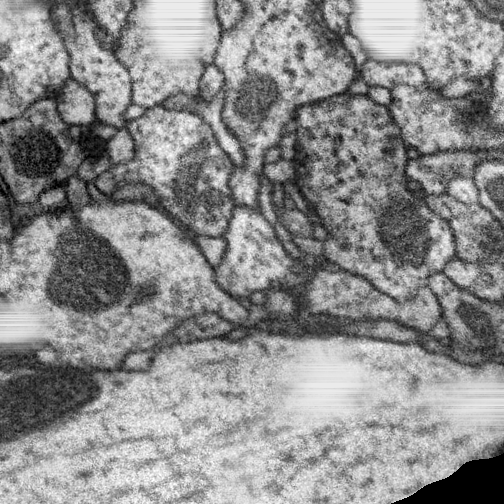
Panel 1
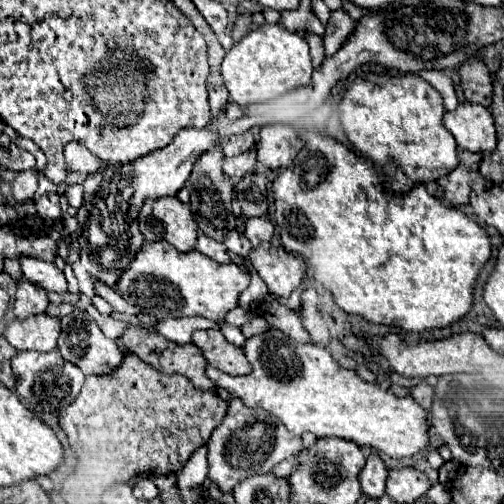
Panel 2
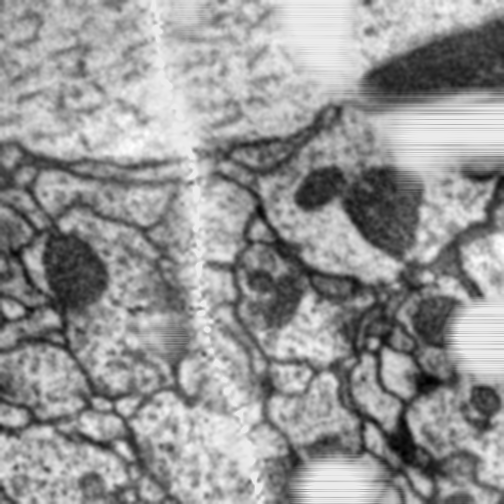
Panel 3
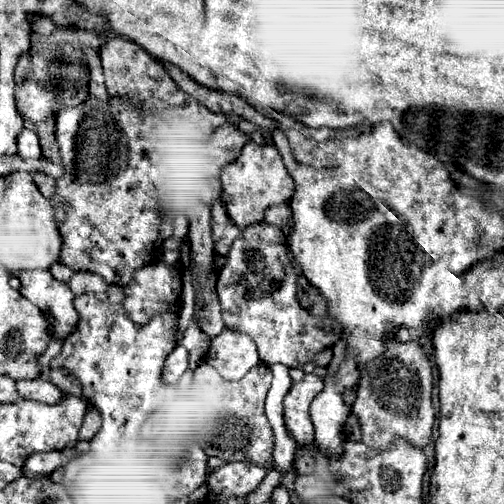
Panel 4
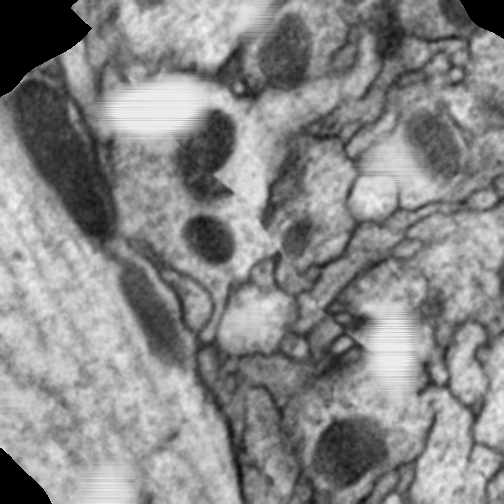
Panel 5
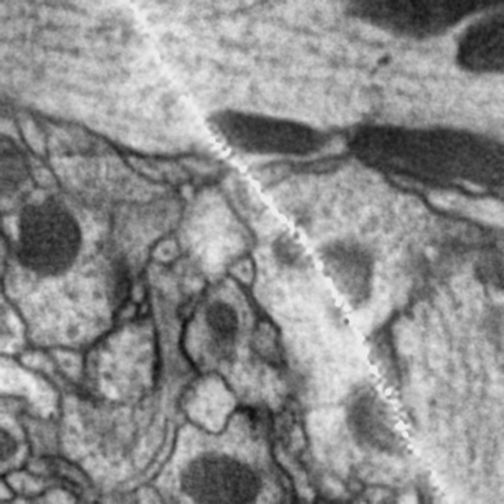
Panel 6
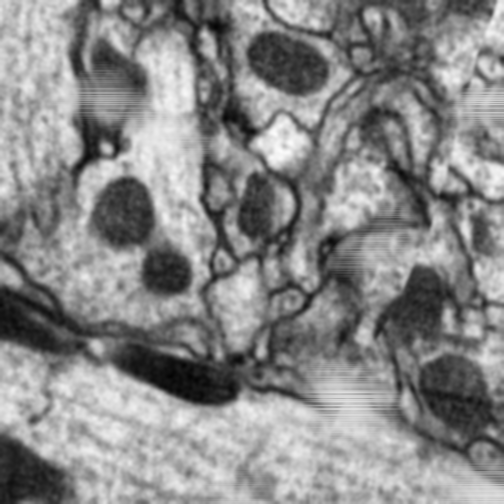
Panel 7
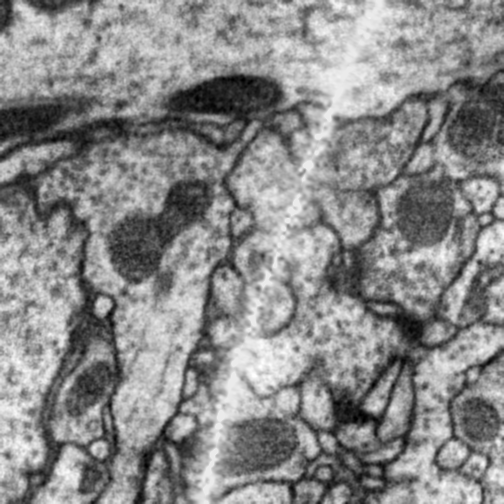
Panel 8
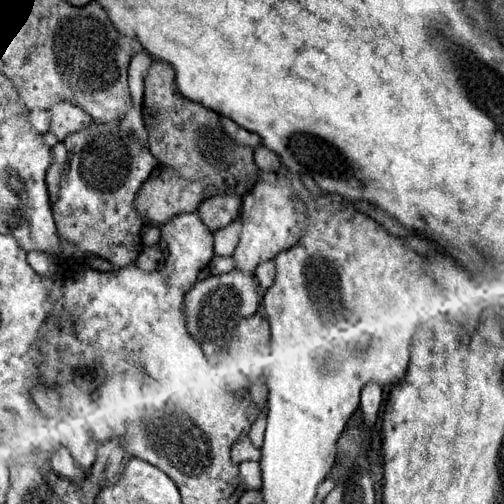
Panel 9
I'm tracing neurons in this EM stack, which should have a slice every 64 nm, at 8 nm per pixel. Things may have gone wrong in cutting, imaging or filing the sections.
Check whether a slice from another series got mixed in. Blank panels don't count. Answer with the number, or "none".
2

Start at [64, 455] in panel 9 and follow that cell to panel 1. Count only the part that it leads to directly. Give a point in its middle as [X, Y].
[282, 55]

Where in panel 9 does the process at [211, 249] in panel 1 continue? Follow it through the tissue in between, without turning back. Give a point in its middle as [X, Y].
[266, 274]

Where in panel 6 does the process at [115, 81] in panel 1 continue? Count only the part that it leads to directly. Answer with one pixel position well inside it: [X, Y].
[299, 442]

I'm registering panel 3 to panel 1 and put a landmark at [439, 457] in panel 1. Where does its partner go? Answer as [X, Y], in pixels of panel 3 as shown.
[30, 43]

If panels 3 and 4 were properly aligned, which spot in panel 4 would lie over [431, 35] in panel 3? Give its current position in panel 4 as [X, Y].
[493, 105]

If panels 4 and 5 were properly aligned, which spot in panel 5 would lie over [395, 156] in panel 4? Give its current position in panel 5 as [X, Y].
[134, 207]

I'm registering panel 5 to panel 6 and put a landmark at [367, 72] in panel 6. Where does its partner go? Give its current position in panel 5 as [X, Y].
[40, 263]

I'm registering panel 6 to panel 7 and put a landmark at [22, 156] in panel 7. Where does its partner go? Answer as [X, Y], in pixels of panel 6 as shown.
[450, 315]

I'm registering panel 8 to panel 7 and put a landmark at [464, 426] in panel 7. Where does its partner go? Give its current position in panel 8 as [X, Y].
[500, 95]

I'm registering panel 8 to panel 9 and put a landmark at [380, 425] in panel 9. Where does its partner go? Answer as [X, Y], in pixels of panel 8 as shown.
[82, 325]

